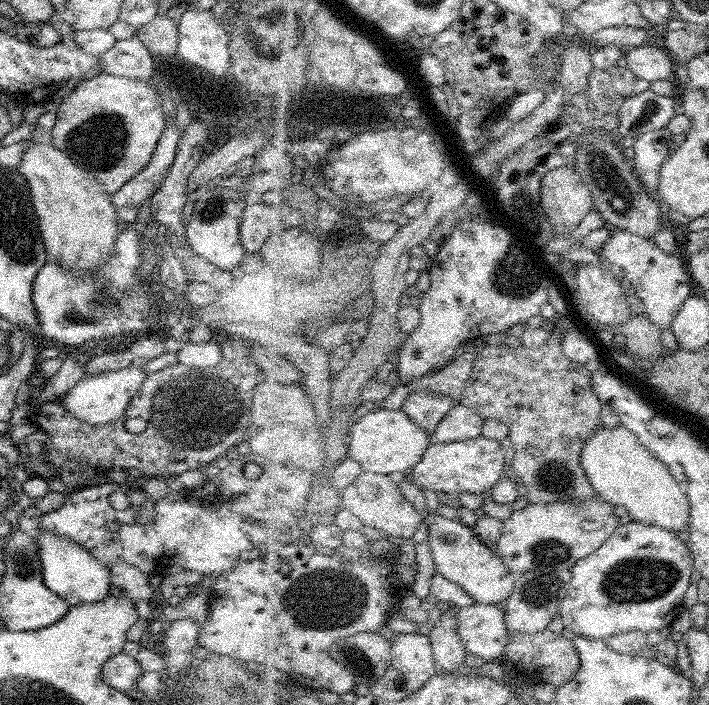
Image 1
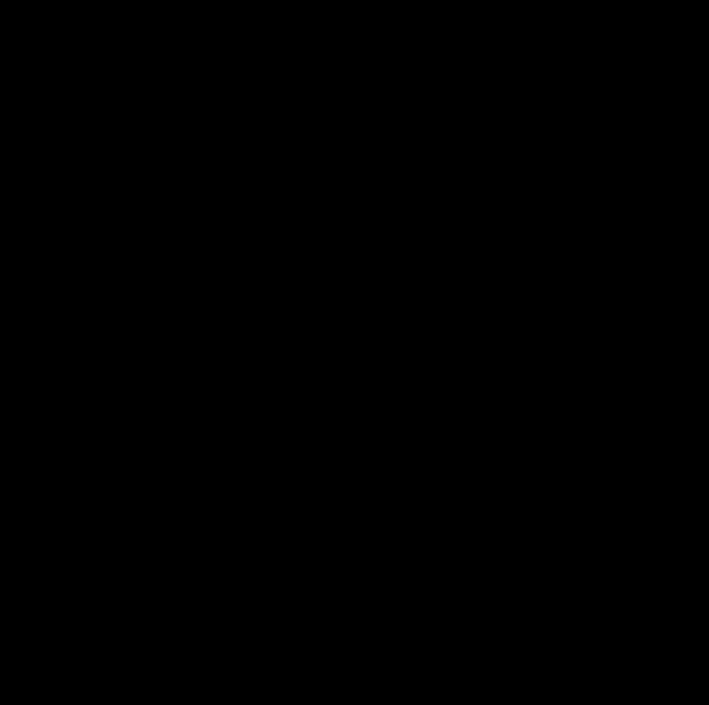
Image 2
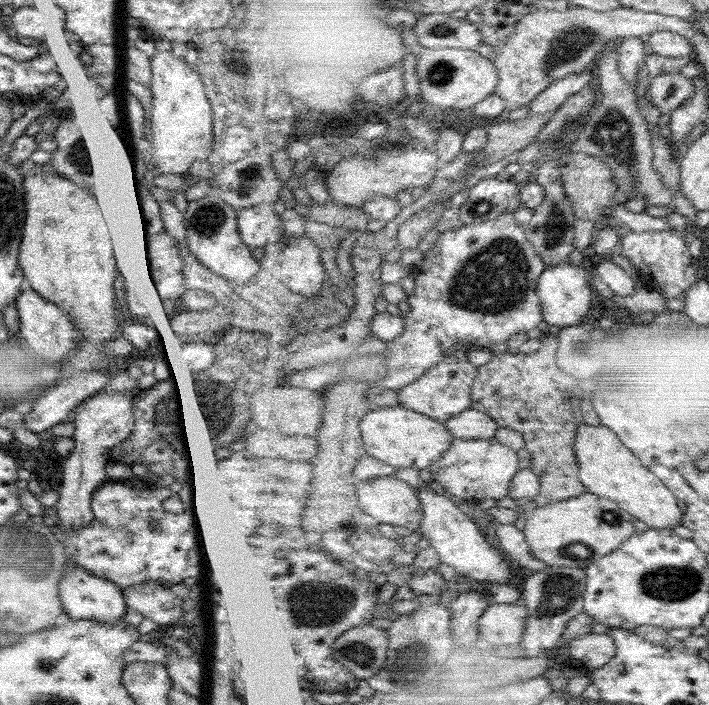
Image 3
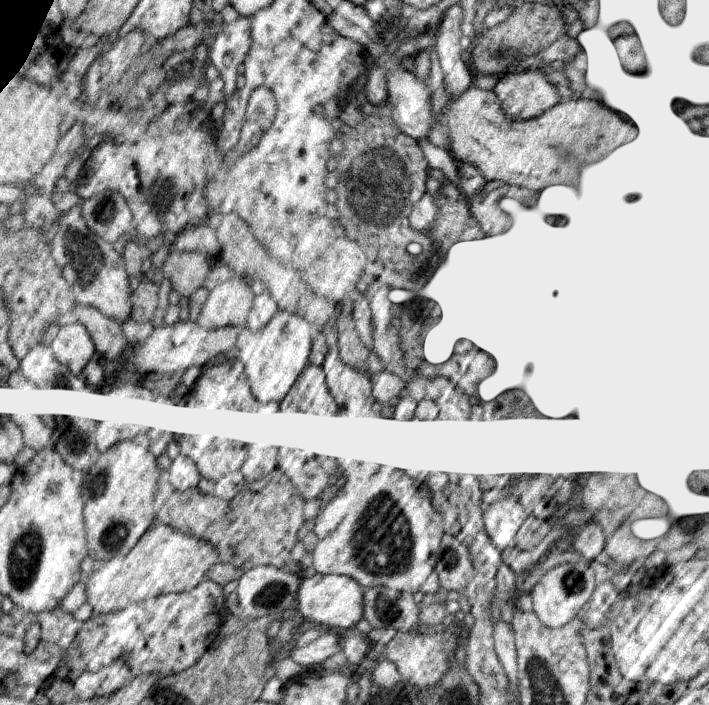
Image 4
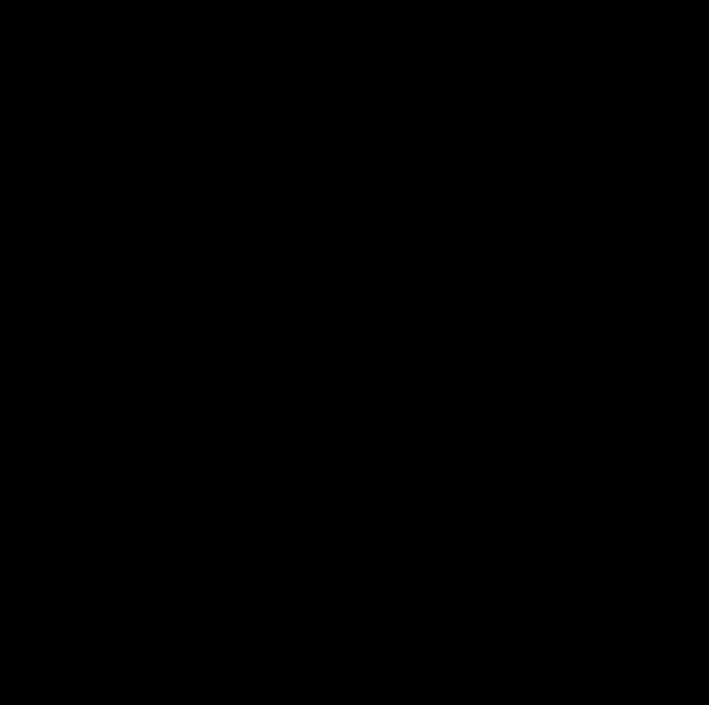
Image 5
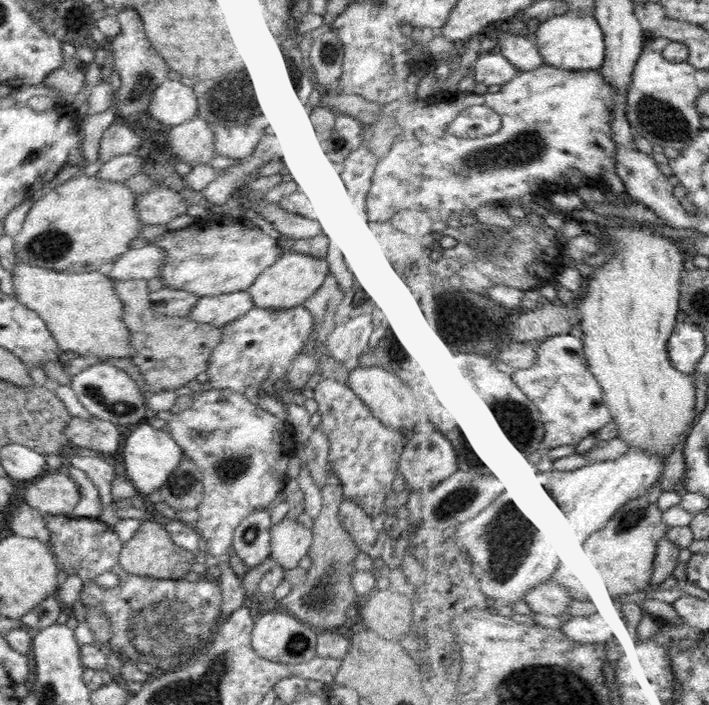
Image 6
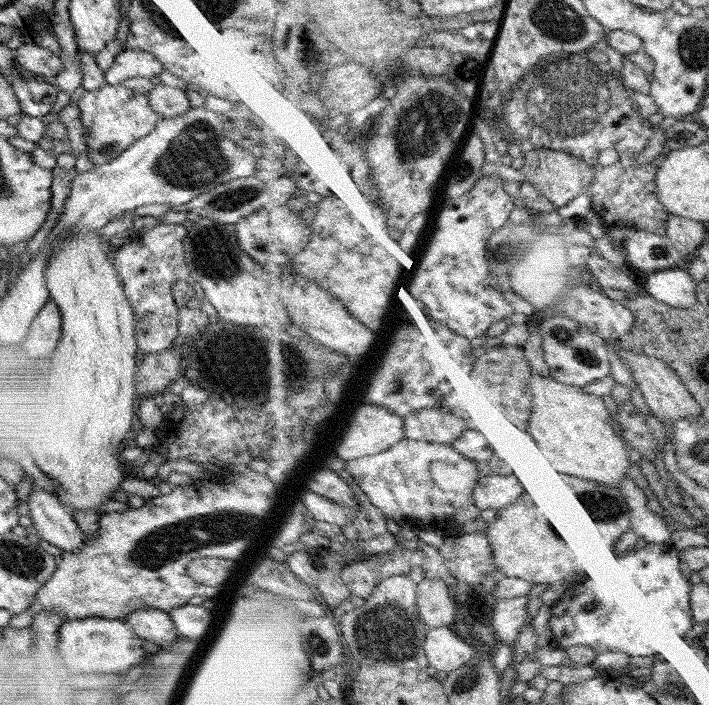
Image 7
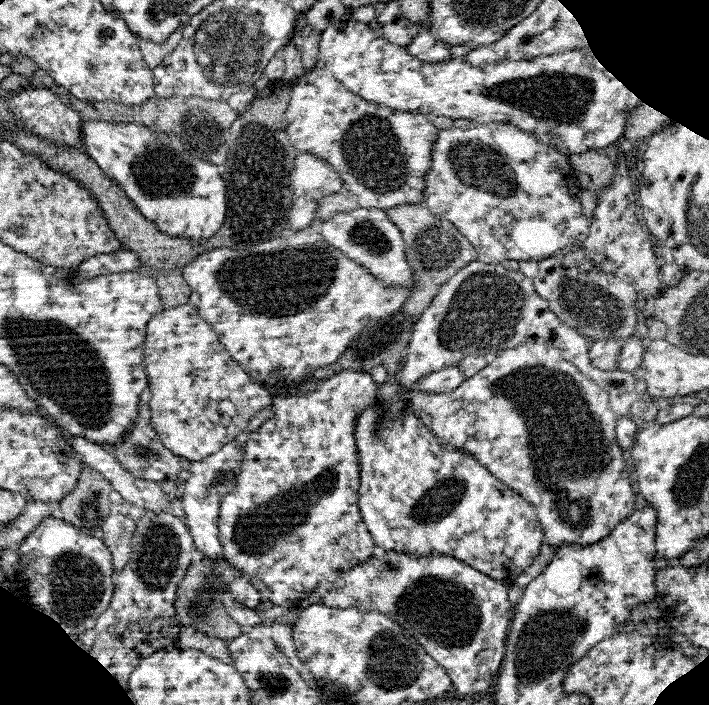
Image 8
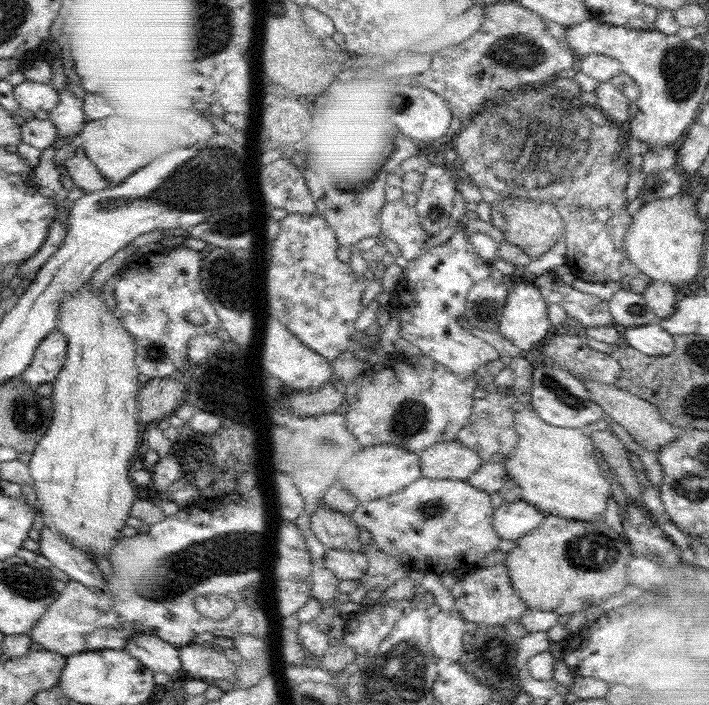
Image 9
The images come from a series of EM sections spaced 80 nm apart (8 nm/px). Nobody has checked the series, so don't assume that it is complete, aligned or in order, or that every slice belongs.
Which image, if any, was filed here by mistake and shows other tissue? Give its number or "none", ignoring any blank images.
8

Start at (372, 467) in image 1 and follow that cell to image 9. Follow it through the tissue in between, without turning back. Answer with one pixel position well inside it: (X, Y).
(375, 473)

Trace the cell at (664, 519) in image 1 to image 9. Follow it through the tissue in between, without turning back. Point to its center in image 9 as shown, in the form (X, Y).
(558, 470)

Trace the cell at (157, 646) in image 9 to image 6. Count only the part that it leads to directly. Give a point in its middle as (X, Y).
(522, 51)

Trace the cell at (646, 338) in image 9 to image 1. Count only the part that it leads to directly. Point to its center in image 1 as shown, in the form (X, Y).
(693, 327)

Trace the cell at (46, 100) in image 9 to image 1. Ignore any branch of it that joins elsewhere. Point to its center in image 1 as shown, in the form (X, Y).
(30, 1)

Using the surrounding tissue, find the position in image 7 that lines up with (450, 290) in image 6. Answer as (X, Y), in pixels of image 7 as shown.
(247, 396)

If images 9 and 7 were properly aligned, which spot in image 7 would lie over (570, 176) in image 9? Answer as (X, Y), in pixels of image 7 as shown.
(599, 132)

